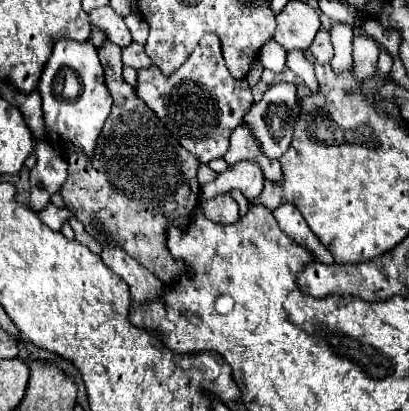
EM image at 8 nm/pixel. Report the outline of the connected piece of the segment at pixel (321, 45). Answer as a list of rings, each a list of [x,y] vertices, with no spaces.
[[[321,28],[311,44],[311,52],[317,56],[317,60],[321,64],[325,62],[331,62],[333,58],[333,44],[331,44],[331,38],[329,38],[329,32],[325,28]]]

